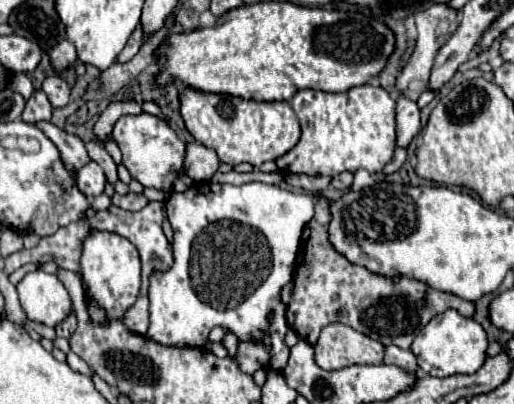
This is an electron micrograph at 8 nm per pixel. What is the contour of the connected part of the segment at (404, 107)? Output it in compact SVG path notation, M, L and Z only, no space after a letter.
M396 96L396 136L398 146L408 146L420 130L420 110L414 100Z

